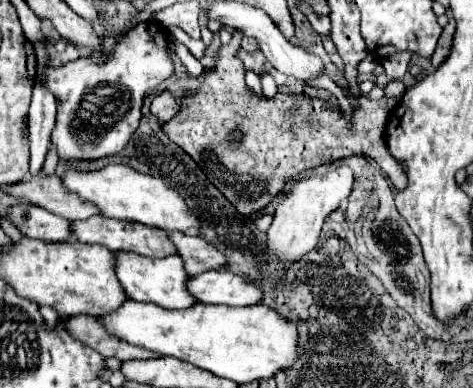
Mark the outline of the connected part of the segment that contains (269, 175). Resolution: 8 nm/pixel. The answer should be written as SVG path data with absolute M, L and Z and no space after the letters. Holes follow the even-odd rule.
M240 31L234 32L228 45L220 47L218 59L198 91L186 89L180 113L162 127L172 143L178 143L178 147L196 161L242 215L248 217L254 211L264 209L284 187L288 177L350 155L374 159L396 191L402 191L408 185L408 177L402 173L384 141L388 115L402 97L382 97L380 101L364 99L364 103L352 97L356 103L352 127L332 105L310 99L304 93L278 93L274 99L260 99L246 89L244 63L236 57L243 36ZM236 127L244 131L244 141L230 145L228 133Z

